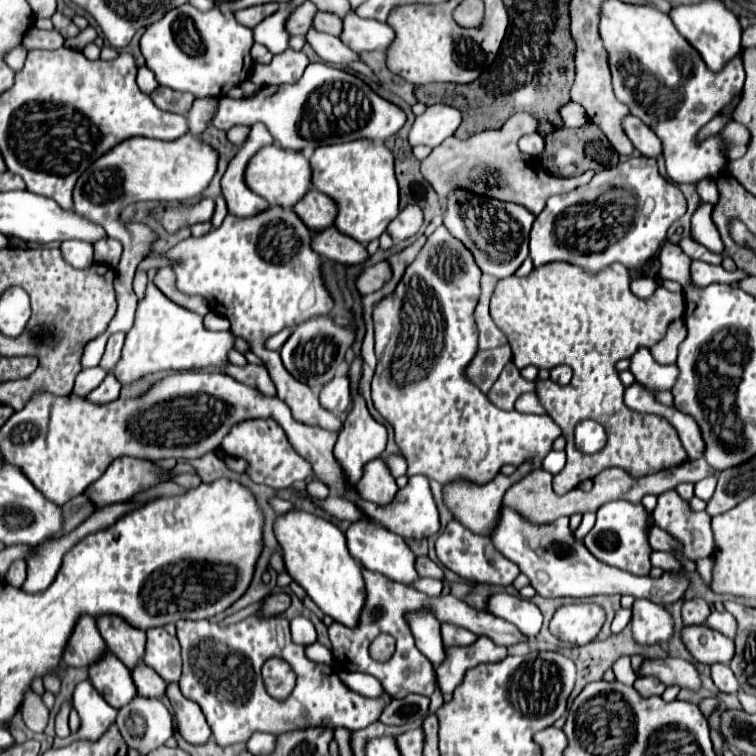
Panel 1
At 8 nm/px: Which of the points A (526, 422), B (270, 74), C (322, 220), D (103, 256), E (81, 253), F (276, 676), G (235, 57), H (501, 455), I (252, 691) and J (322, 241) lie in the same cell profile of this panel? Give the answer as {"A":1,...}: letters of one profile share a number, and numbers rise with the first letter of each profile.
{"A":1,"B":2,"C":3,"D":4,"E":5,"F":6,"G":7,"H":1,"I":8,"J":9}

